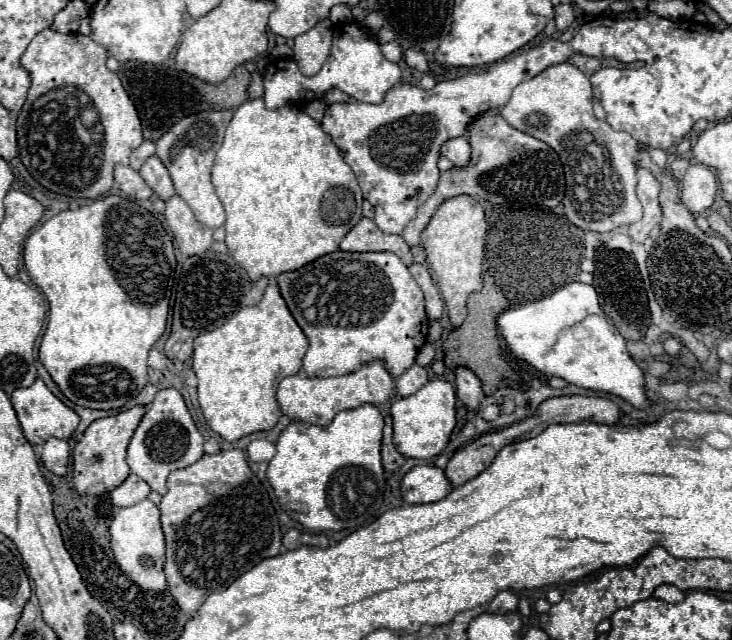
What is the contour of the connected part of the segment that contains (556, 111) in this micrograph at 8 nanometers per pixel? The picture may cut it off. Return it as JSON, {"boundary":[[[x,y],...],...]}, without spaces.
{"boundary":[[[558,63],[544,69],[530,81],[520,83],[498,113],[512,127],[548,143],[558,153],[566,175],[564,213],[576,227],[606,233],[642,219],[642,205],[636,197],[634,163],[638,141],[628,133],[614,131],[606,121],[594,117],[592,87],[578,67]]]}

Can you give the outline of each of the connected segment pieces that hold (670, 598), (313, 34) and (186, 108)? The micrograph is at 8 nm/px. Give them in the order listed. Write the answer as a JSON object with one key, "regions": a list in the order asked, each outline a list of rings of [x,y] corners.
{"regions":[[[[660,585],[660,587],[654,591],[652,597],[654,597],[654,599],[662,599],[662,601],[666,601],[666,603],[678,603],[678,601],[684,599],[684,593],[682,593],[678,587],[674,587],[674,585]]],[[[330,19],[320,21],[310,31],[294,39],[294,61],[306,77],[316,75],[330,55],[332,45],[332,23]]],[[[130,61],[120,67],[120,81],[124,89],[128,91],[130,99],[134,101],[138,115],[142,119],[144,139],[156,141],[168,127],[172,127],[176,121],[196,113],[196,111],[224,111],[224,109],[236,109],[248,99],[248,79],[250,73],[244,65],[236,67],[232,75],[222,81],[220,85],[210,85],[204,81],[198,81],[196,77],[170,69],[170,67],[156,67],[156,65],[142,65],[138,61]]]]}

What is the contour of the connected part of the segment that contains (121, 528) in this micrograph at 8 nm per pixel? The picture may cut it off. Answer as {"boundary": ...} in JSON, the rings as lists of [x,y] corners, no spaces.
{"boundary":[[[144,499],[132,507],[120,509],[108,527],[110,547],[114,551],[118,567],[142,589],[146,591],[164,591],[166,577],[162,573],[164,567],[164,533],[160,527],[160,511],[158,505]]]}

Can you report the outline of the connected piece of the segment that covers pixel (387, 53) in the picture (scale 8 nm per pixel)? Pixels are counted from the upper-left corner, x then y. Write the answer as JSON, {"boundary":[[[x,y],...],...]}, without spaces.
{"boundary":[[[396,41],[384,43],[384,45],[382,45],[382,53],[384,53],[384,57],[386,57],[388,61],[392,61],[392,63],[398,63],[398,61],[402,59],[402,49],[400,49],[400,45],[398,45]]]}

